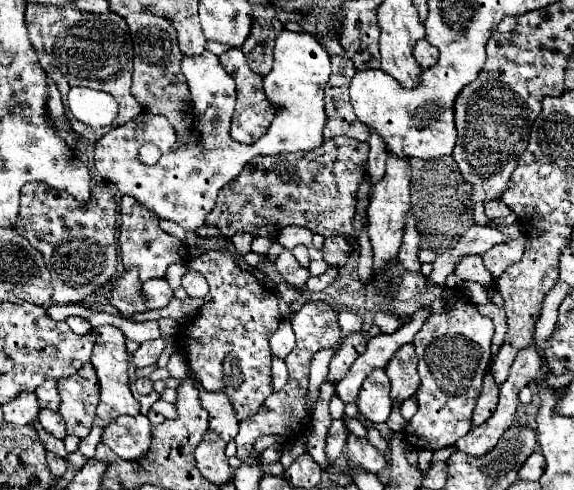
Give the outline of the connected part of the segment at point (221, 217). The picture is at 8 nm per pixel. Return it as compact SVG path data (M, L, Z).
M337 136L325 140L313 152L257 156L219 192L217 204L205 224L215 226L223 240L231 240L237 232L275 236L285 226L303 226L323 238L345 236L349 244L357 246L351 238L353 204L357 204L357 188L365 176L367 154L367 142Z

